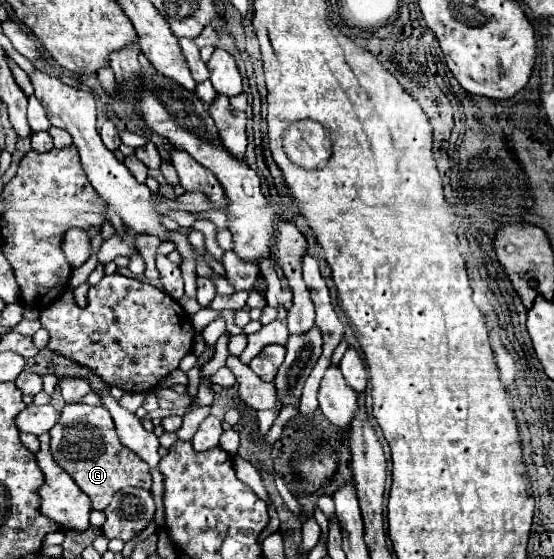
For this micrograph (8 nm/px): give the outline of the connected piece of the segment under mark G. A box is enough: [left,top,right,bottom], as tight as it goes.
[49,405,149,511]

